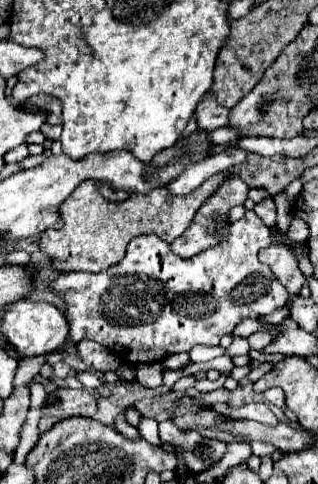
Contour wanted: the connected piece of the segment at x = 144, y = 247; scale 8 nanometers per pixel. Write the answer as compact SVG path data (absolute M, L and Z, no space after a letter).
M247 211L239 221L231 223L229 239L203 251L195 257L181 259L169 251L169 245L157 235L143 235L129 243L127 255L121 263L101 273L67 273L53 285L67 301L71 339L79 343L91 339L109 351L115 351L125 363L151 363L161 361L173 353L191 351L195 345L215 347L223 335L231 335L243 319L259 319L275 313L289 303L289 293L277 281L273 271L257 259L259 247L271 243L271 231L255 215Z

